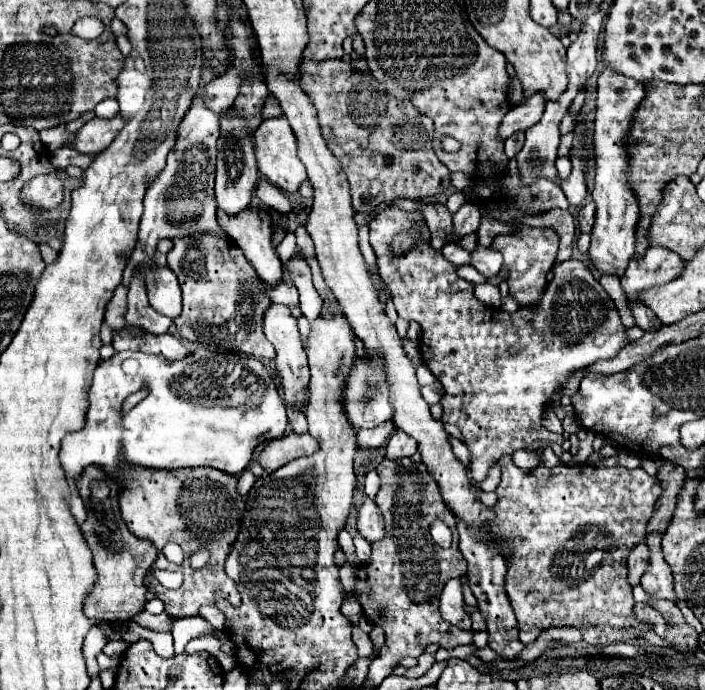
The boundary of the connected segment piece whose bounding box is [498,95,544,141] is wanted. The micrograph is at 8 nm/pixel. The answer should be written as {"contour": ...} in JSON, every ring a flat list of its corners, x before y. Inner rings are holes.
{"contour":[[532,95,532,99,528,99,528,103,522,103,518,107,514,105,500,123,500,129,498,129,500,141,506,141,510,135,514,135,518,131,530,129,532,125,536,125,540,121,542,113,544,113,544,99,538,95]]}

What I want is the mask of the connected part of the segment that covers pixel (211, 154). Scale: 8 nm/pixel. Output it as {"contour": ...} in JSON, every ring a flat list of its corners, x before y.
{"contour":[[194,99,192,109,184,115,176,143,168,153,166,167,150,183,144,197,144,215,140,221,140,241,146,245,146,255,154,257,156,243,162,237,178,237,182,233,218,231,216,199,214,199,214,167,216,167,216,141,220,137,220,115]]}

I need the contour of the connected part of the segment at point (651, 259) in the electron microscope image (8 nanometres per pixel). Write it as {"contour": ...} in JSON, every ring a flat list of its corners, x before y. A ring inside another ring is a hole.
{"contour":[[650,247,644,257,630,261,620,283,626,295,636,295,648,287,674,281,680,277,682,269,684,261,678,253,664,247]]}

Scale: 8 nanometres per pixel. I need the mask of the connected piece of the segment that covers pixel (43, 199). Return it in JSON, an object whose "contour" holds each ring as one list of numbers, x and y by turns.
{"contour":[[40,175,24,187,24,199,30,207,54,209,64,199,64,185,56,175]]}

